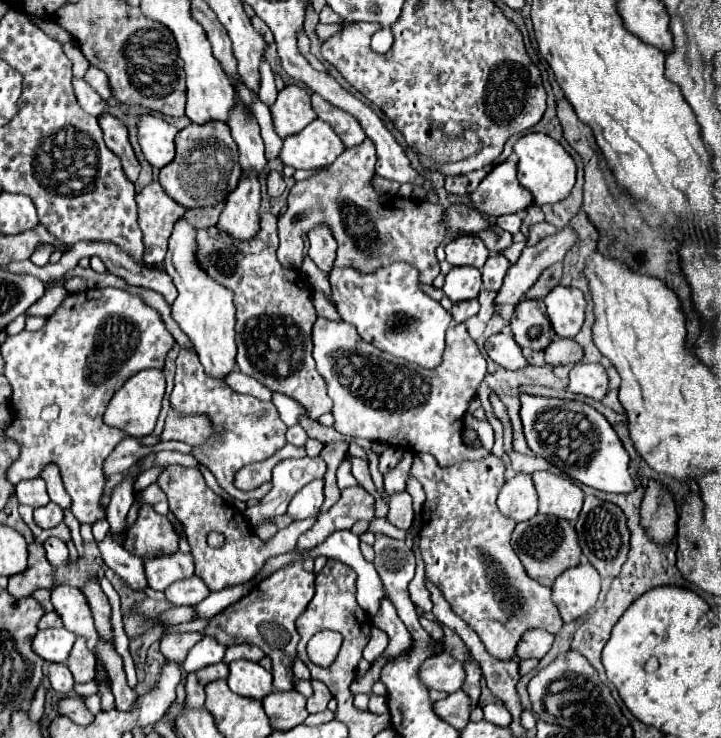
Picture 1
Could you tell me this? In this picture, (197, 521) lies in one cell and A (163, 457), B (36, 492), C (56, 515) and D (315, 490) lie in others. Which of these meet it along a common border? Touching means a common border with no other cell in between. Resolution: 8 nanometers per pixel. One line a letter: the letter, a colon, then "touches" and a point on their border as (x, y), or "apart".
A: touches (181, 464)
B: apart
C: apart
D: touches (304, 518)

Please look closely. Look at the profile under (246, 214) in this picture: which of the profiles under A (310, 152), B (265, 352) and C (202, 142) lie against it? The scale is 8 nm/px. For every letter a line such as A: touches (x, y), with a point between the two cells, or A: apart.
A: apart
B: touches (237, 238)
C: touches (233, 188)

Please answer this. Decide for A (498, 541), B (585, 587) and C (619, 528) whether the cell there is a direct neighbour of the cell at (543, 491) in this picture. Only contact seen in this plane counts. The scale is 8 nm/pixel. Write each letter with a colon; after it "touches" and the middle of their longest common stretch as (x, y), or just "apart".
A: apart
B: apart
C: touches (580, 509)

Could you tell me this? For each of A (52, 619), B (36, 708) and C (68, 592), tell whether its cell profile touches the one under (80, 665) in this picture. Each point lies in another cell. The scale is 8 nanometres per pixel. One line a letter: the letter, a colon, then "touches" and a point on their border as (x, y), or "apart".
A: apart
B: apart
C: touches (85, 643)

